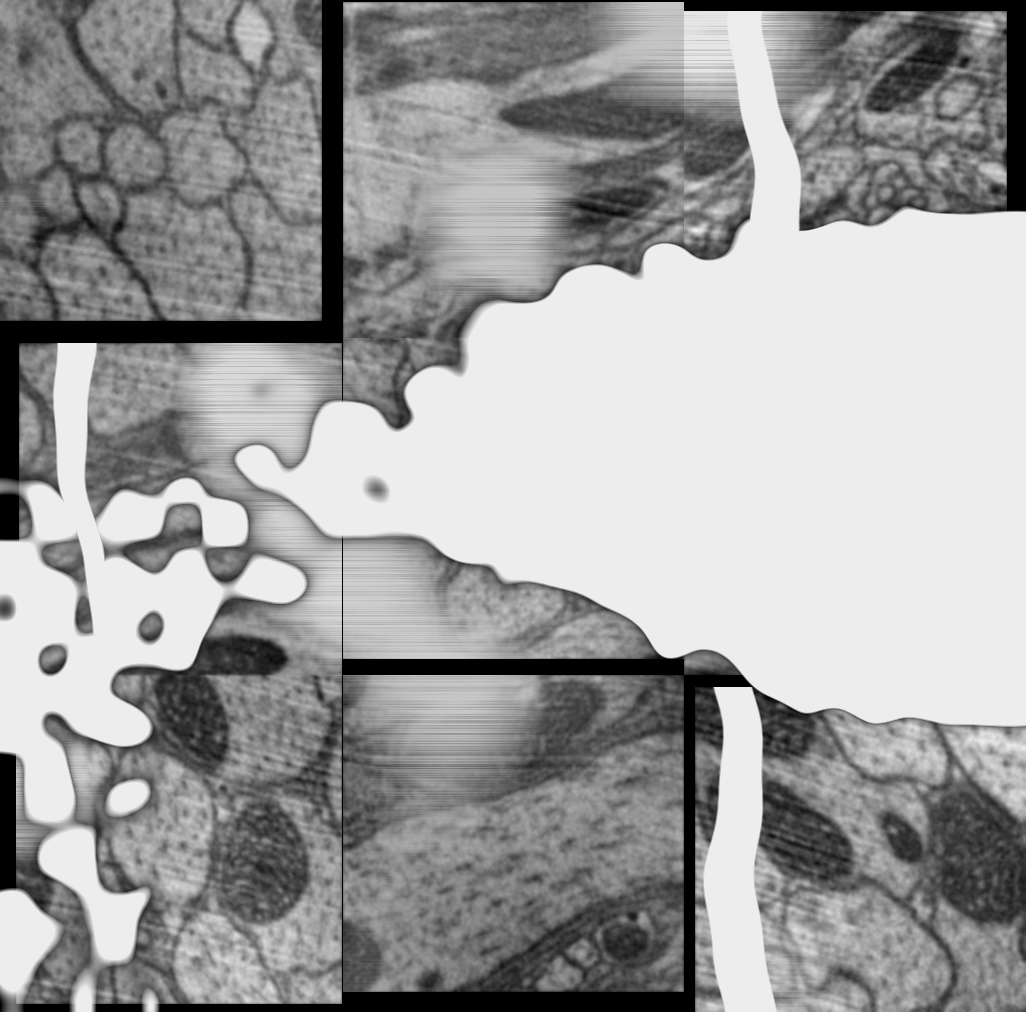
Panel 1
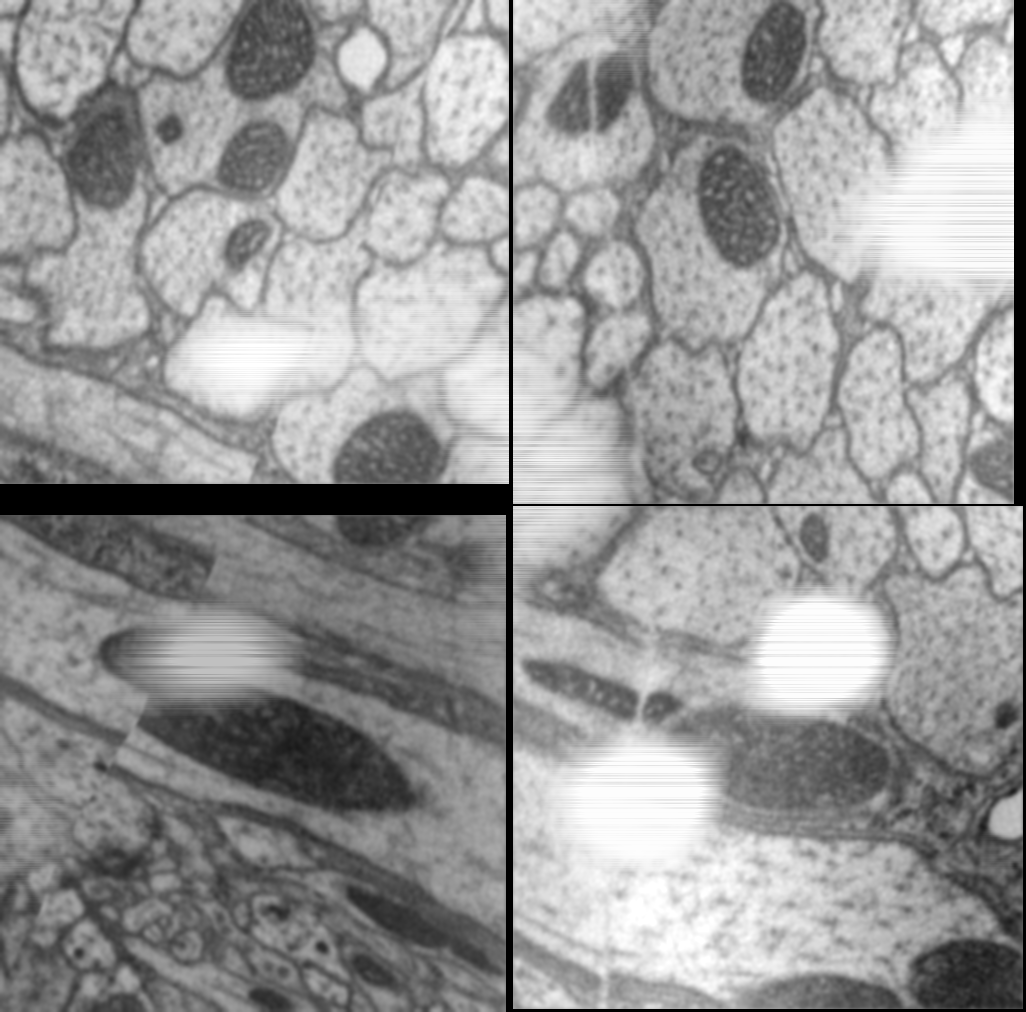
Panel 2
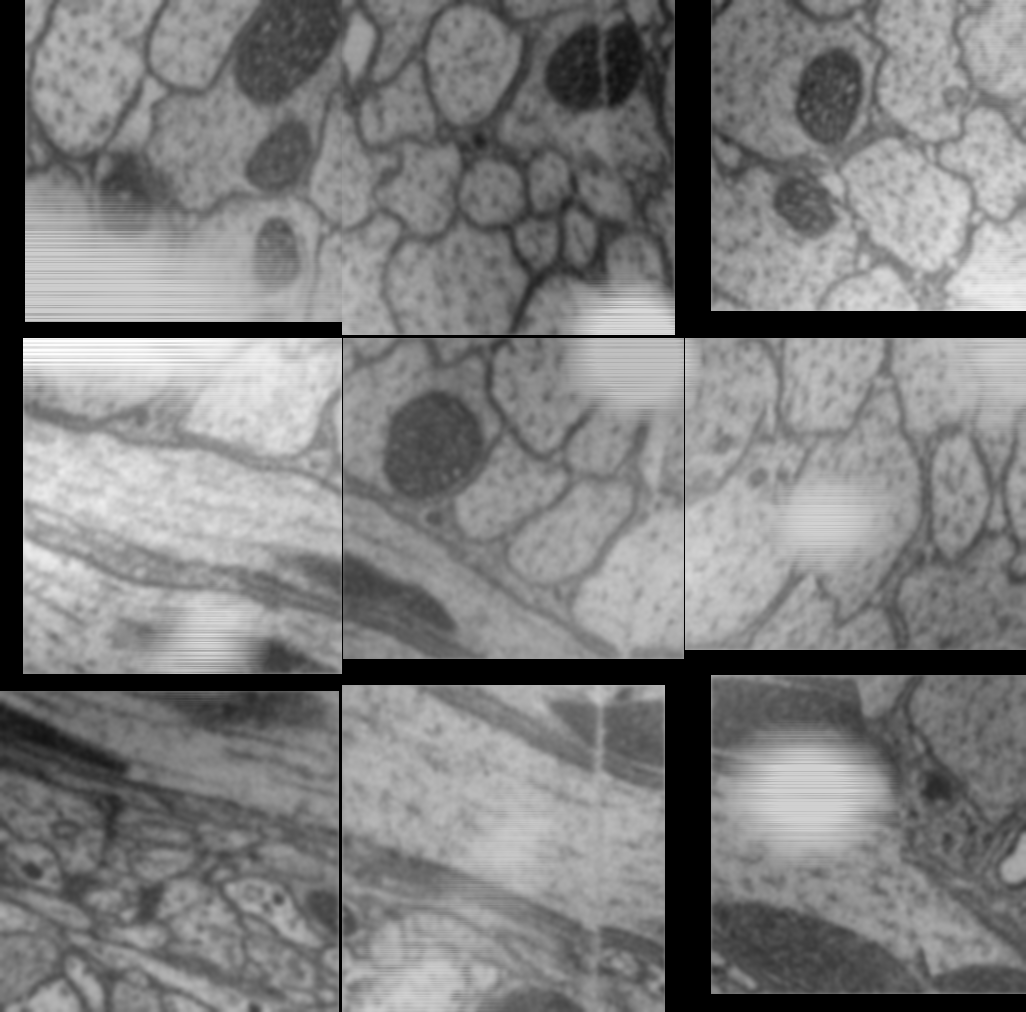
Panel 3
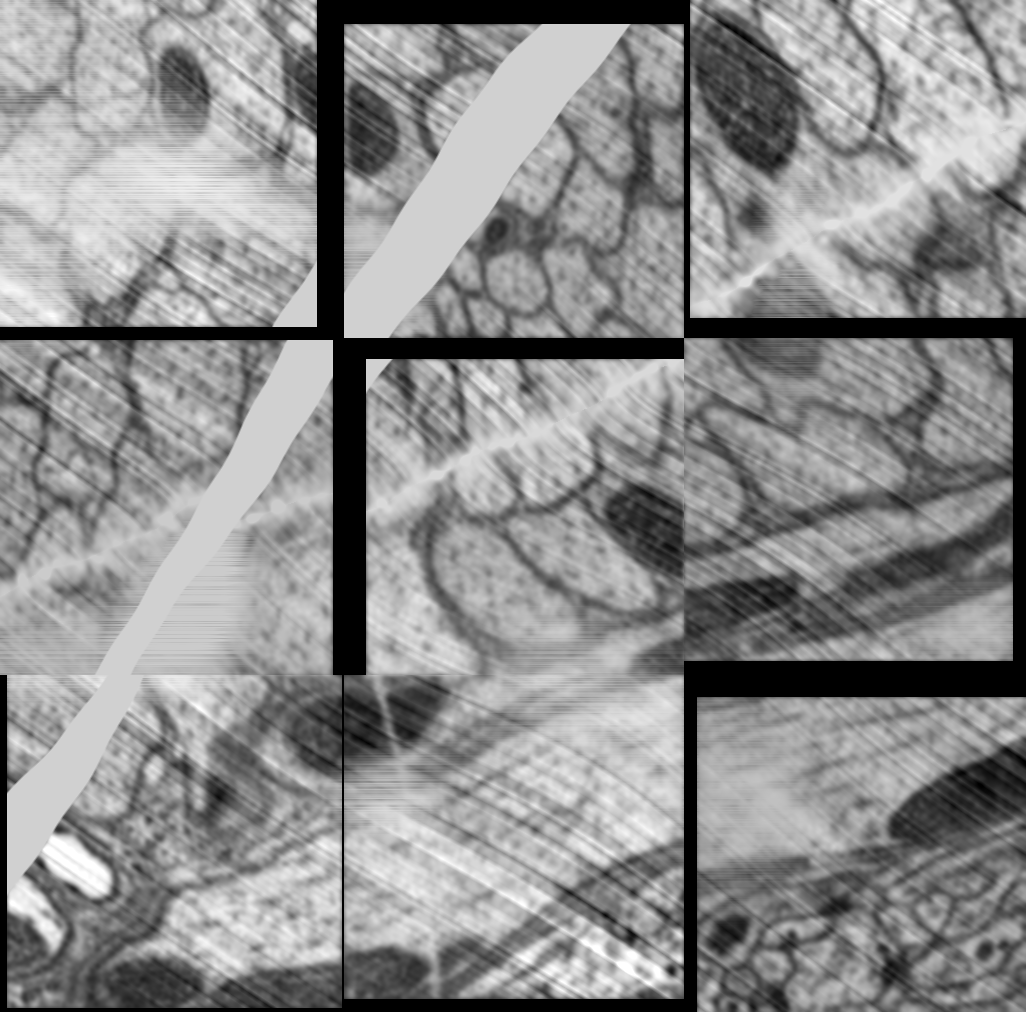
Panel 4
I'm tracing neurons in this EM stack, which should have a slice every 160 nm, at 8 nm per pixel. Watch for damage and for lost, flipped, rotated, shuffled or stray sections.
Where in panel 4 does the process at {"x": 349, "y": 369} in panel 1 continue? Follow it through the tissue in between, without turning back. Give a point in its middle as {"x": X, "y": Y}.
{"x": 12, "y": 436}

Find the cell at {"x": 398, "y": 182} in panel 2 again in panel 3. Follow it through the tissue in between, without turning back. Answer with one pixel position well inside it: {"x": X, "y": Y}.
{"x": 423, "y": 195}

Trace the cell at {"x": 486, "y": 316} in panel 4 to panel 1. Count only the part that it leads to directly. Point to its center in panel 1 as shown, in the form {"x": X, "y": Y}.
{"x": 104, "y": 205}

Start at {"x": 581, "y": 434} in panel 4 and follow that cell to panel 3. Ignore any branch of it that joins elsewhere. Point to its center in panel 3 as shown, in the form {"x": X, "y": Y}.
{"x": 538, "y": 385}

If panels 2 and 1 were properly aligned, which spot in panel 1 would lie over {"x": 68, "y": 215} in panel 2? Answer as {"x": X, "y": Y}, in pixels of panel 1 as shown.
{"x": 1025, "y": 957}

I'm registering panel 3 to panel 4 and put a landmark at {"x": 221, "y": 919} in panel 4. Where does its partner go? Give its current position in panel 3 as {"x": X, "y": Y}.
{"x": 864, "y": 875}

